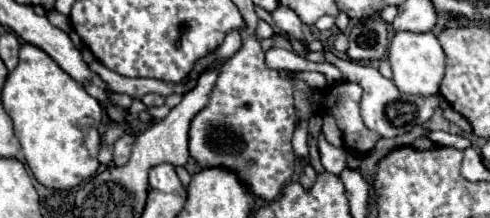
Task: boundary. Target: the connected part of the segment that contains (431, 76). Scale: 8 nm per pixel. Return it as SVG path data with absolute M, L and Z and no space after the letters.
M396 32L390 44L388 62L392 66L394 84L400 92L408 92L414 96L436 96L440 82L444 78L444 52L438 38L432 32L412 34L412 32Z

